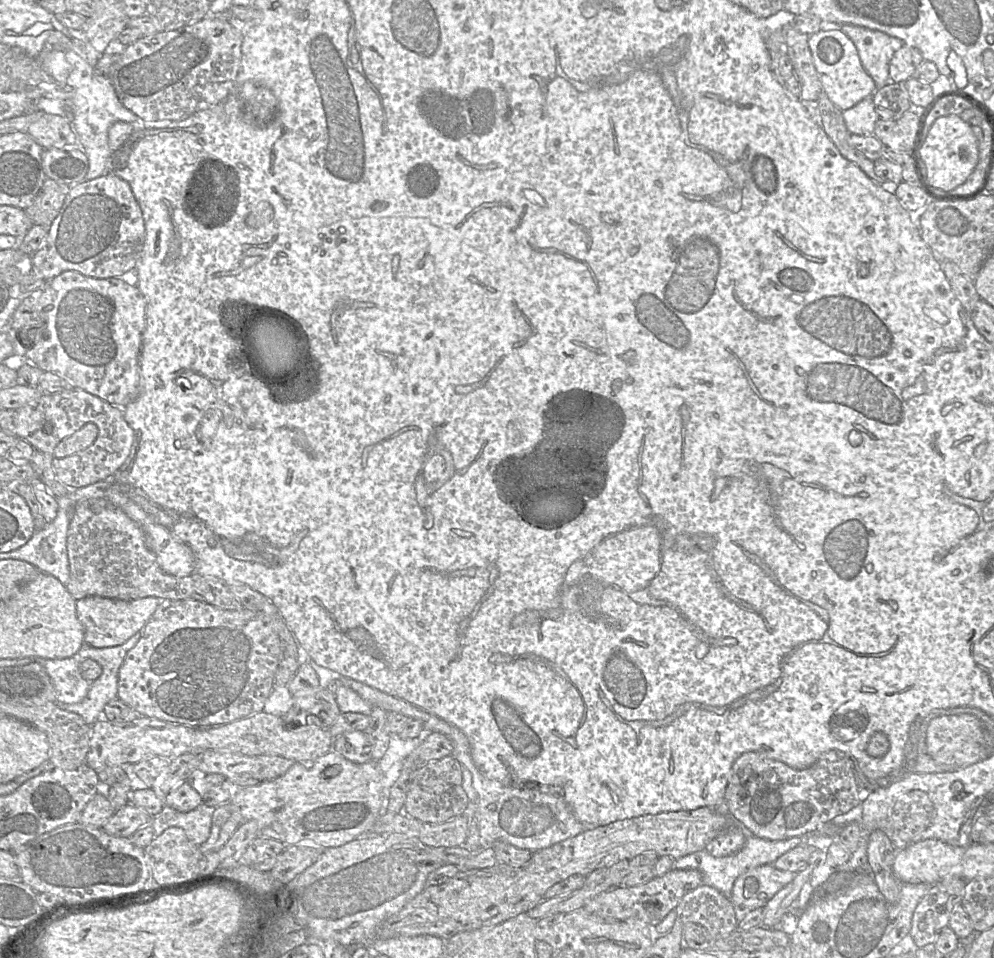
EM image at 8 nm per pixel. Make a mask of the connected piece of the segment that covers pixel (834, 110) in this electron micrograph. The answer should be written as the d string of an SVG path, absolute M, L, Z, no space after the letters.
M823 88L818 99L818 109L820 124L840 154L855 163L875 184L882 185L884 180L876 175L874 161L866 158L849 144L850 133L845 126L842 111L830 101Z

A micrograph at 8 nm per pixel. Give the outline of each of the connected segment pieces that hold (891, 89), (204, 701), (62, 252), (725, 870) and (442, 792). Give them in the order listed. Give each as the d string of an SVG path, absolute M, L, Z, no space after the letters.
M888 82L872 95L878 119L896 120L911 108L904 83Z
M162 600L143 628L138 643L128 651L118 673L117 697L143 717L156 718L190 727L213 727L231 723L263 710L274 685L276 671L281 660L282 649L278 634L271 622L260 613L251 610L225 610L199 600Z
M104 174L93 180L82 181L70 188L57 217L48 227L43 245L30 257L31 267L45 280L65 271L76 271L93 278L120 277L136 269L142 255L146 229L142 210L129 183L114 174Z
M754 835L746 836L743 848L729 856L715 857L706 849L682 856L674 861L674 869L696 869L702 875L702 885L709 885L730 898L735 880L746 871L761 865L773 864L780 856L805 841L805 837L792 837L785 840L767 840Z
M452 755L430 761L414 771L406 793L404 813L426 823L443 823L466 813L462 764Z

